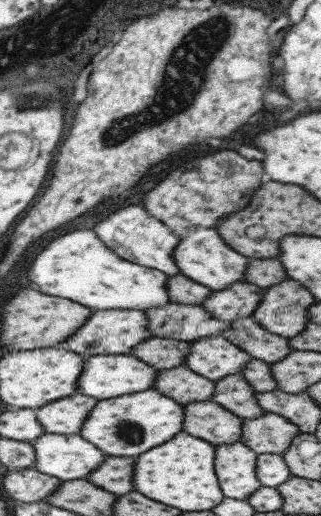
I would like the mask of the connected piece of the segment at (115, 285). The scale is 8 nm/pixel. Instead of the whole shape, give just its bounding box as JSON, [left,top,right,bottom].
[27,231,167,309]

